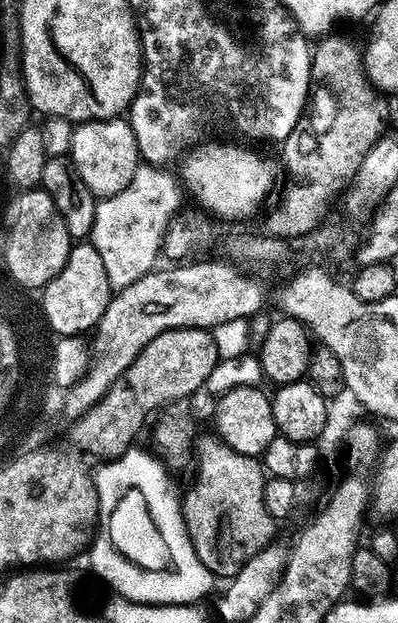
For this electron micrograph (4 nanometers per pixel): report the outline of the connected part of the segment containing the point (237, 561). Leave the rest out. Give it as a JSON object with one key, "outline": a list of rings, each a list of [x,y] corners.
{"outline":[[[217,436],[204,439],[198,446],[198,475],[194,478],[194,488],[188,491],[187,494],[184,494],[184,497],[181,499],[182,515],[186,521],[188,536],[196,548],[196,556],[200,556],[200,564],[204,564],[204,568],[208,568],[219,579],[233,579],[234,575],[240,572],[240,568],[244,568],[244,564],[248,560],[252,560],[252,556],[256,556],[256,552],[260,552],[265,546],[275,541],[276,534],[274,534],[274,526],[276,526],[276,519],[270,515],[268,508],[264,504],[264,484],[266,483],[267,477],[268,475],[258,458],[236,452],[228,443],[223,442],[222,439]]]}

